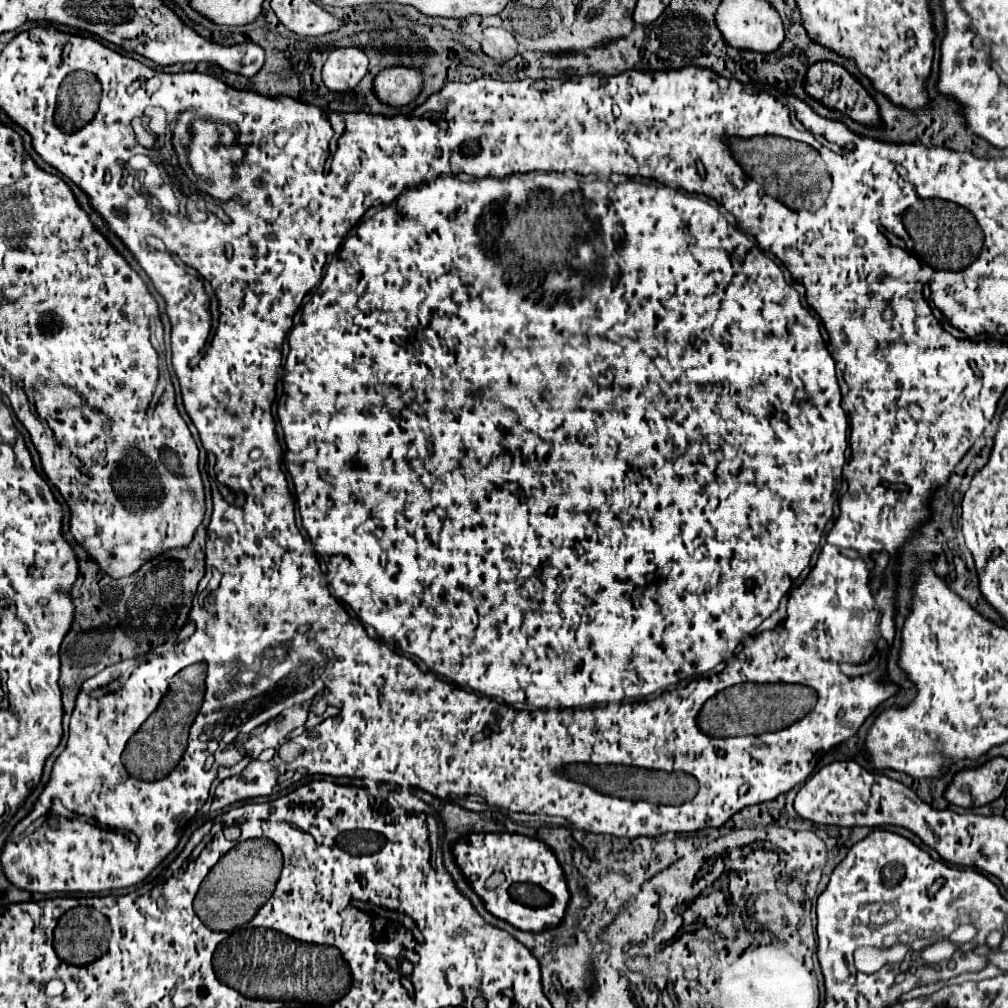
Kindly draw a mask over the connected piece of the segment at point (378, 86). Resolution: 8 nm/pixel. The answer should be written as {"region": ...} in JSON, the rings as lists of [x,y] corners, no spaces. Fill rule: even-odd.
{"region":[[[386,67],[374,79],[374,93],[388,107],[410,105],[422,89],[424,77],[412,67]]]}

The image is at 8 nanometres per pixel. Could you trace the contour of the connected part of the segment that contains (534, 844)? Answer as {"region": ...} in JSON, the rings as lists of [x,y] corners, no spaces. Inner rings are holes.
{"region":[[[470,833],[460,837],[452,851],[460,871],[466,877],[476,875],[472,889],[498,919],[522,931],[546,931],[548,927],[558,927],[564,919],[568,885],[548,845],[518,833]]]}

